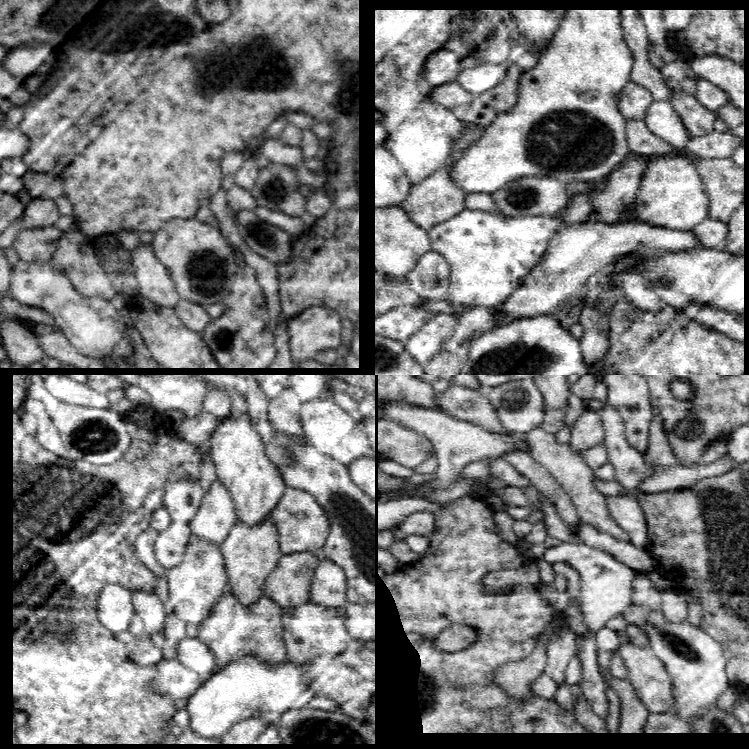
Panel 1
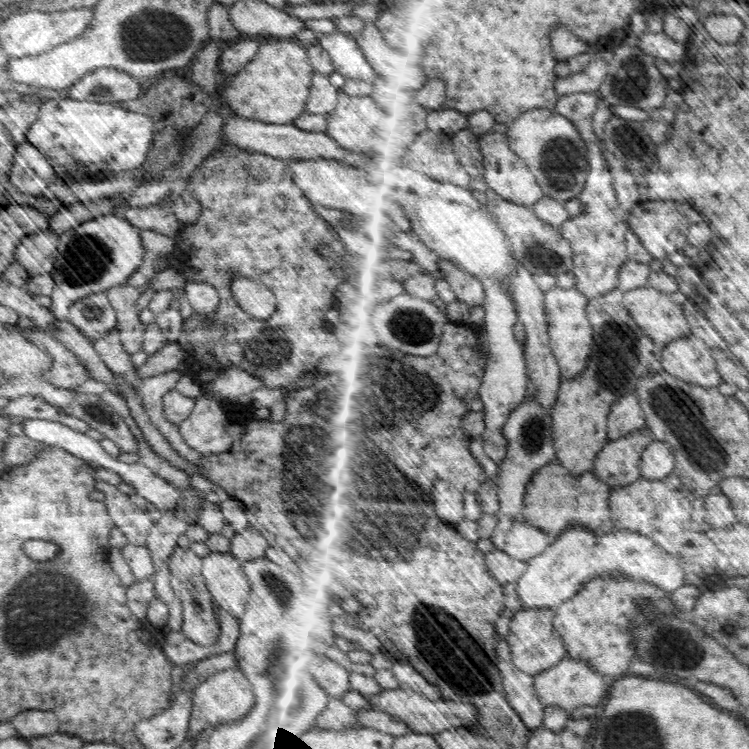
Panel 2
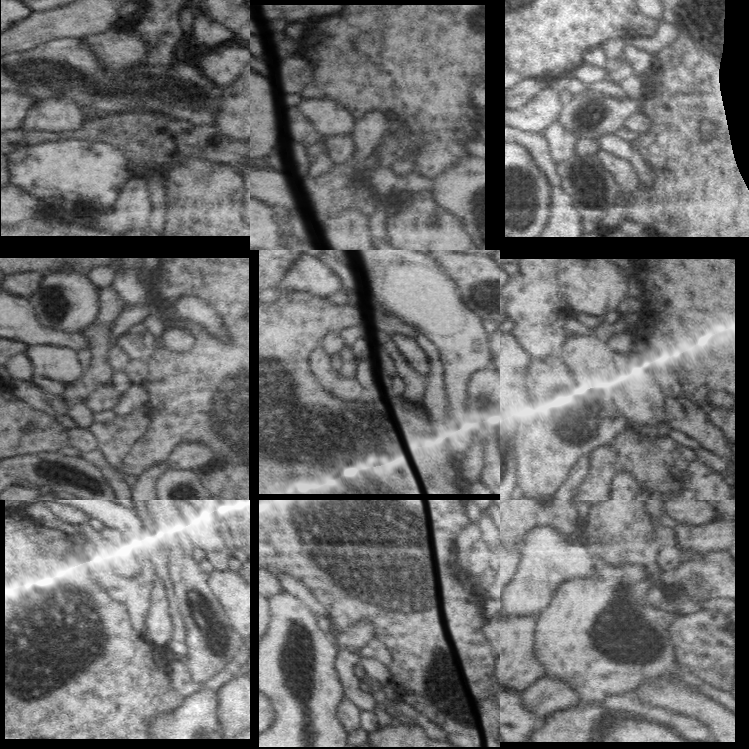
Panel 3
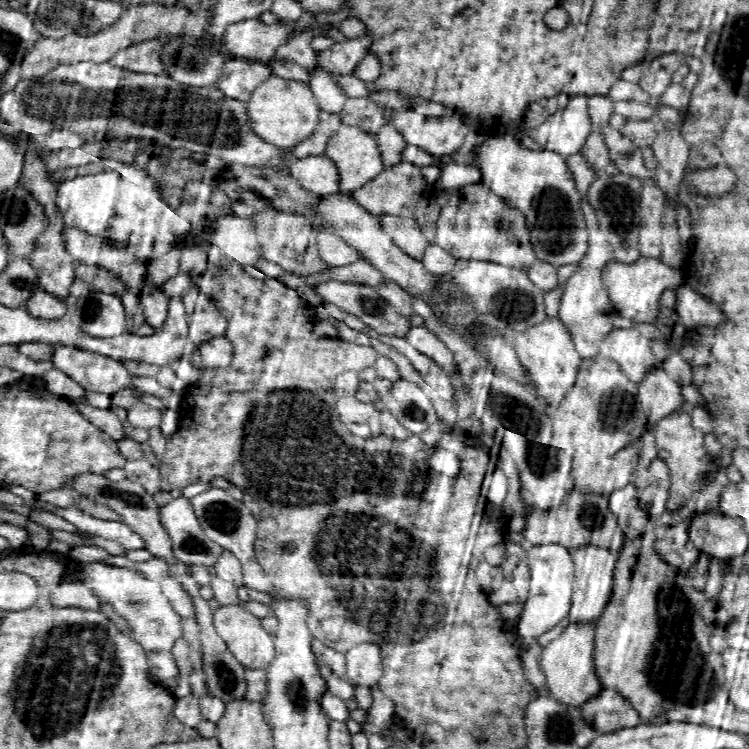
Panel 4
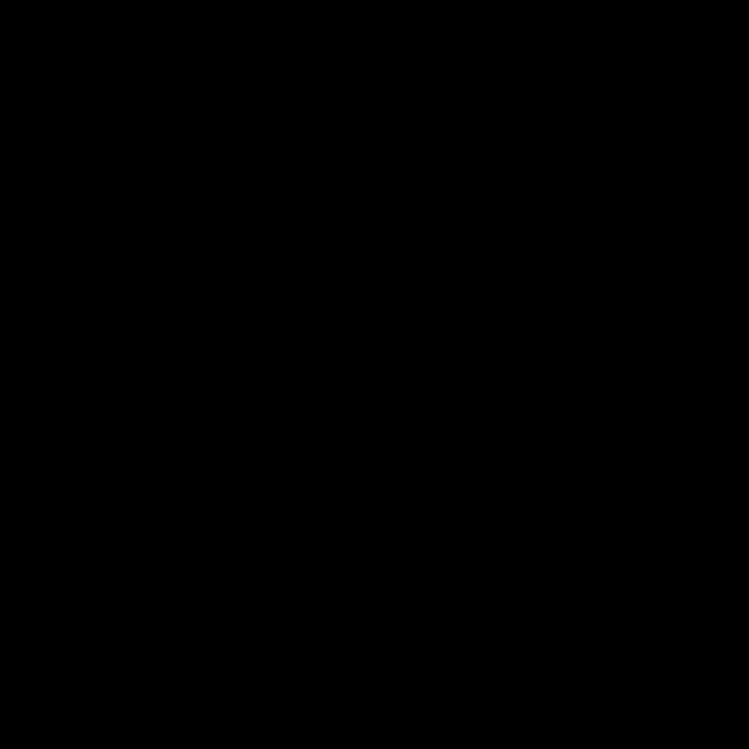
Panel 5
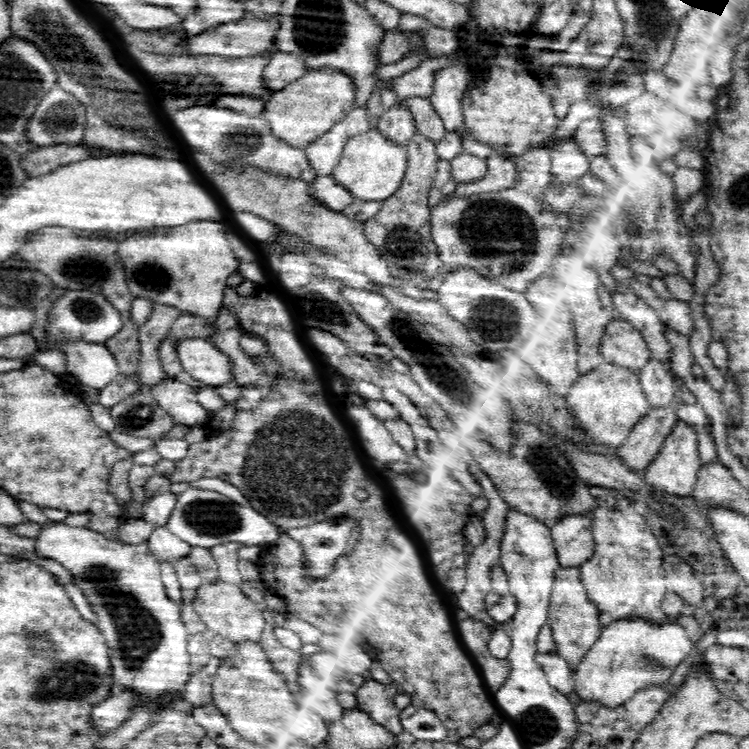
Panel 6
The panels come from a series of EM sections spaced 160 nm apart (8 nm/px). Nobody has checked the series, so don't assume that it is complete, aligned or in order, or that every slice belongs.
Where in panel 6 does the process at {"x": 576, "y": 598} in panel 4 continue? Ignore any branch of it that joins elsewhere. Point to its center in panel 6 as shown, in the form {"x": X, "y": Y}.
{"x": 573, "y": 535}

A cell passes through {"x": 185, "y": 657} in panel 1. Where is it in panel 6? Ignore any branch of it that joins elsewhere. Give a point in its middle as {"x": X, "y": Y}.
{"x": 528, "y": 717}

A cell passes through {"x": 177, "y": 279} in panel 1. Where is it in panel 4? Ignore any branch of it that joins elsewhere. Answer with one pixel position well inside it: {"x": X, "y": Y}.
{"x": 538, "y": 183}

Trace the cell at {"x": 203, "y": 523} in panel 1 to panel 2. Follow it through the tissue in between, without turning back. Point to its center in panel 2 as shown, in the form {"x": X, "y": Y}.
{"x": 545, "y": 376}

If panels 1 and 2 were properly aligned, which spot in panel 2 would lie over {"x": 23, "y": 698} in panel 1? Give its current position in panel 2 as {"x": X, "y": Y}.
{"x": 344, "y": 587}

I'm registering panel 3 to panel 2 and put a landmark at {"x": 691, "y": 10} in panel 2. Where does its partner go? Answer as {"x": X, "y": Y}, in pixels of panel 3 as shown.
{"x": 640, "y": 40}

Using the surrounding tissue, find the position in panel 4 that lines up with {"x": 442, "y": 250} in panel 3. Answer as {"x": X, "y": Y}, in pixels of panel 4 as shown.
{"x": 473, "y": 260}

